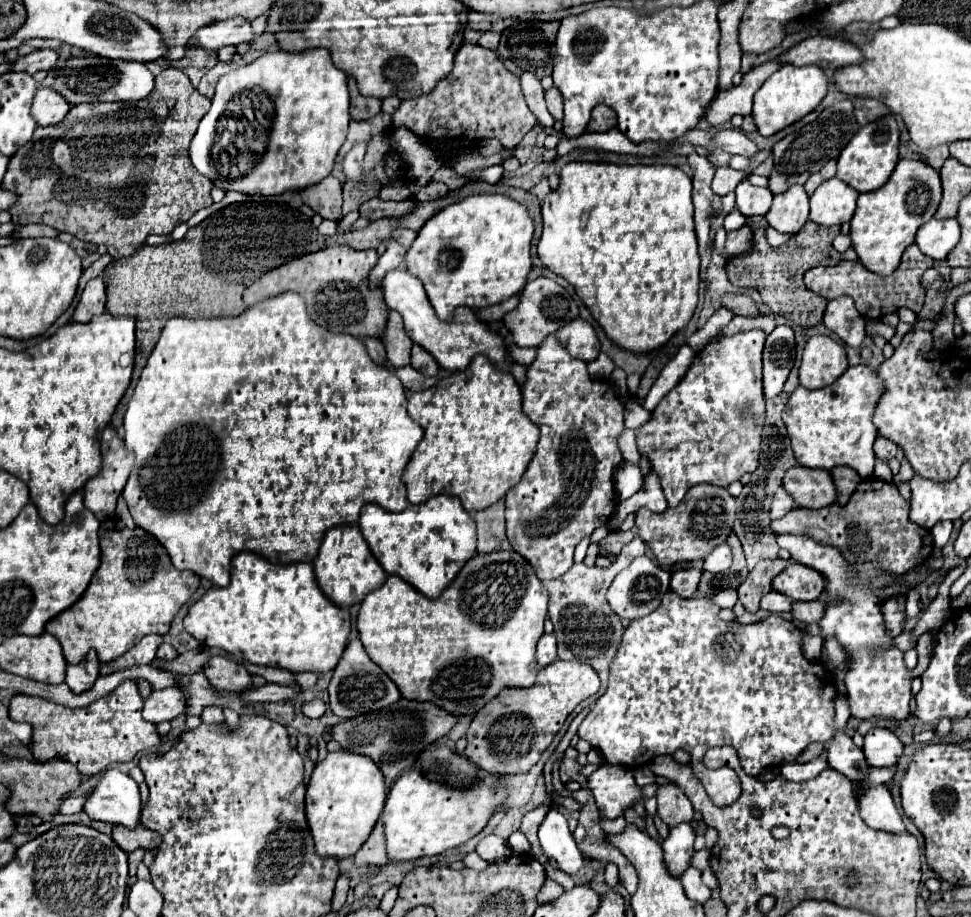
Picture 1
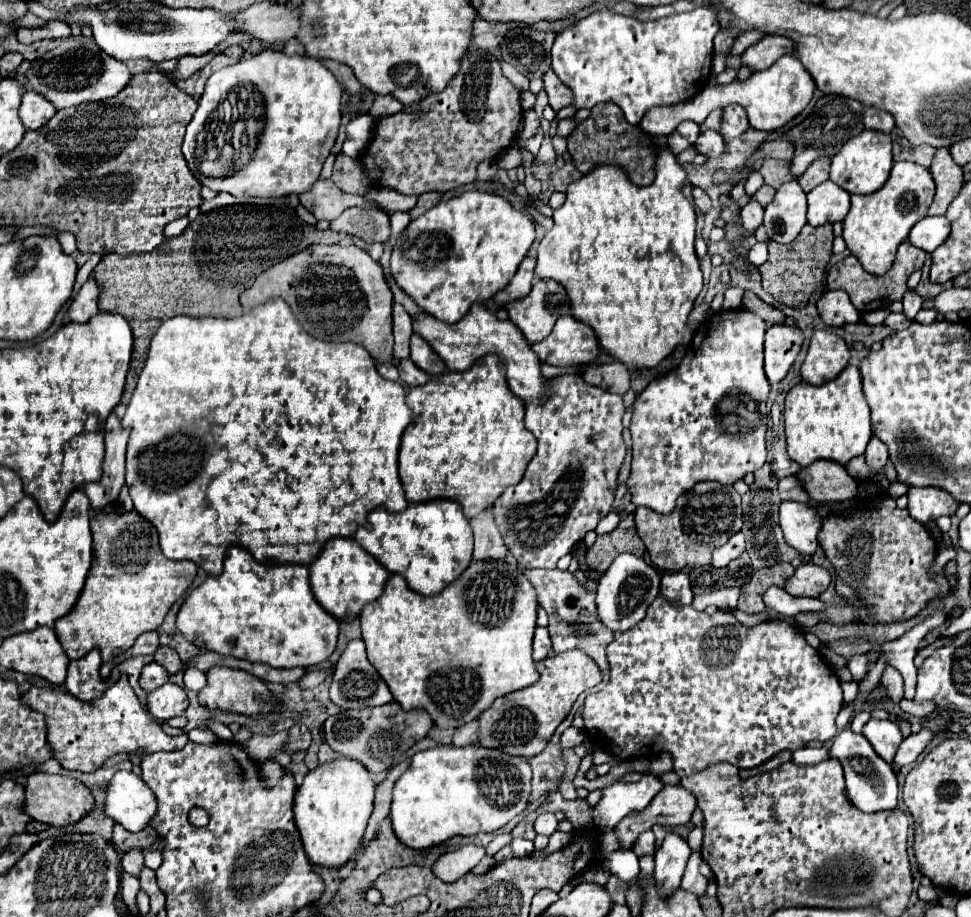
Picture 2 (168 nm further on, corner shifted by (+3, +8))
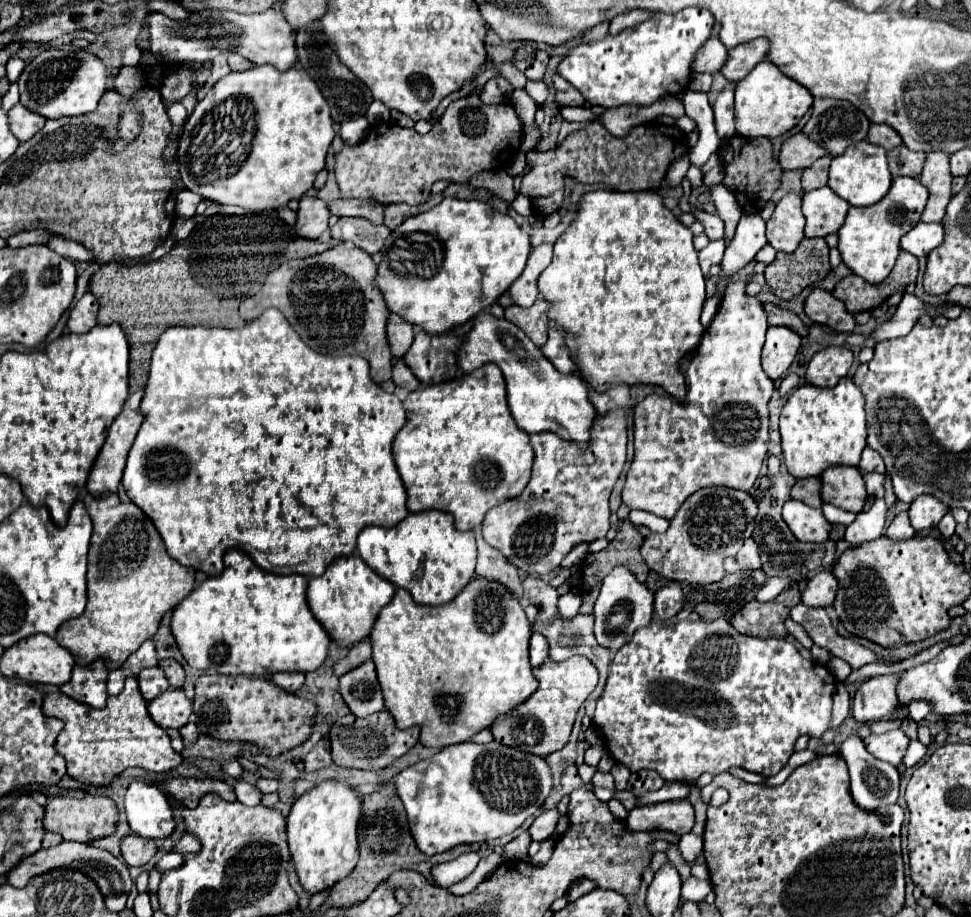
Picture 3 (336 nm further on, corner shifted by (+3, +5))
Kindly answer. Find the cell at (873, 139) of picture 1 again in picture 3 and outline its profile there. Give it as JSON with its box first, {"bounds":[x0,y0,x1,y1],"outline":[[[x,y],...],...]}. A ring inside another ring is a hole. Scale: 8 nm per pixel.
{"bounds":[829,141,891,207],"outline":[[[859,141],[857,145],[849,145],[849,149],[845,149],[843,155],[833,157],[831,161],[829,187],[839,197],[843,197],[849,205],[855,205],[855,207],[867,207],[881,201],[891,187],[887,149],[881,149],[881,145],[873,145],[869,141]]]}

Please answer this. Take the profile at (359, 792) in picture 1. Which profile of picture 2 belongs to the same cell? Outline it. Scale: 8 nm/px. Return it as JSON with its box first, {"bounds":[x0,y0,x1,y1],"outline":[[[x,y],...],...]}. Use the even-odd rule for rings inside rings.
{"bounds":[295,758,375,868],"outline":[[[337,758],[311,770],[295,794],[295,826],[309,862],[339,868],[349,862],[361,846],[365,826],[373,812],[375,784],[365,766],[349,758]]]}

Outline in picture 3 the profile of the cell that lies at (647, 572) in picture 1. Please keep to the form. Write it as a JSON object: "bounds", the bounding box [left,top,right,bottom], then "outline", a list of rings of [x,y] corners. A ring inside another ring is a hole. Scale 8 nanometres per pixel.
{"bounds":[593,565,653,651],"outline":[[[623,565],[615,567],[603,579],[601,593],[595,601],[593,615],[595,615],[595,637],[599,645],[617,651],[621,645],[625,645],[631,639],[631,635],[639,627],[647,625],[653,619],[653,591],[645,583],[637,581],[631,569],[625,569]]]}

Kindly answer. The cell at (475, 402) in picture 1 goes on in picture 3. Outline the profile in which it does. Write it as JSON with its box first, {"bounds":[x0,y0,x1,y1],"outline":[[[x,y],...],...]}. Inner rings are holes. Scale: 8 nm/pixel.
{"bounds":[393,363,533,531],"outline":[[[487,363],[453,381],[423,385],[409,393],[403,407],[407,411],[407,425],[395,435],[393,457],[407,489],[407,509],[411,513],[425,509],[447,511],[455,515],[455,527],[459,531],[469,531],[483,523],[483,517],[491,507],[517,497],[525,489],[531,477],[533,449],[529,435],[517,427],[507,407],[505,379],[495,363]]]}

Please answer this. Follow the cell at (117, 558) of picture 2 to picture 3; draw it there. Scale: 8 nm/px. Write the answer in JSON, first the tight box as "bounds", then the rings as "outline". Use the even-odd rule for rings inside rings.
{"bounds":[55,493,195,669],"outline":[[[105,493],[101,499],[87,495],[83,503],[87,511],[91,507],[89,517],[93,517],[87,609],[81,617],[63,623],[55,639],[73,653],[77,665],[103,659],[107,669],[115,669],[143,641],[151,639],[157,633],[161,617],[191,593],[195,569],[183,567],[167,555],[161,535],[137,505],[121,503],[115,493]]]}

